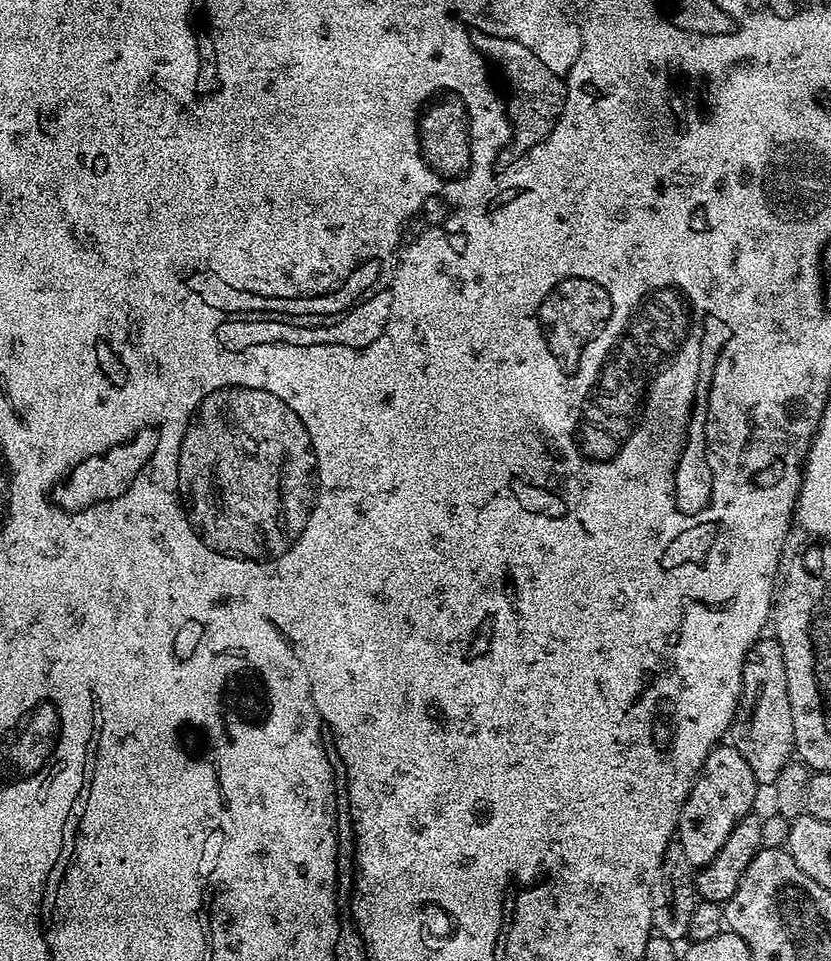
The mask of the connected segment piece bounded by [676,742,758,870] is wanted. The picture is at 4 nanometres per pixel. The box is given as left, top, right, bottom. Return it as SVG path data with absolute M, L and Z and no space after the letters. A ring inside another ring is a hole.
M728 742L713 748L692 784L676 827L678 842L682 850L686 850L686 858L690 858L693 869L705 868L714 854L722 850L722 842L730 838L730 830L734 830L734 826L755 809L752 807L756 804L756 791L758 785L754 770L750 770L746 758L742 758L742 754L738 754L738 750Z

